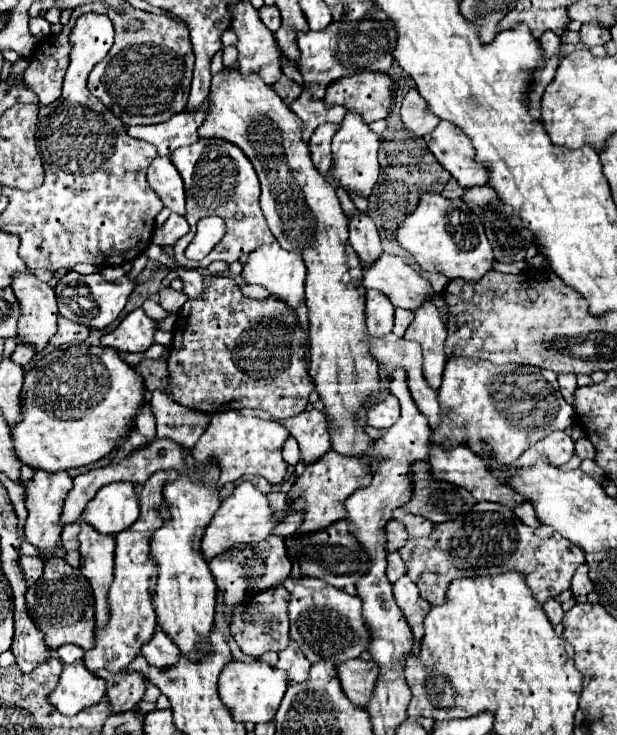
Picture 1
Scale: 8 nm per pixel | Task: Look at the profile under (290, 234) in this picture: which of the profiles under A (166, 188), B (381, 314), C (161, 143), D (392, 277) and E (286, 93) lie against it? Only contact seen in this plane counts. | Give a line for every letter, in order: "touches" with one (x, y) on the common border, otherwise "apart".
A: apart
B: touches (364, 314)
C: touches (203, 119)
D: touches (362, 278)
E: touches (279, 96)

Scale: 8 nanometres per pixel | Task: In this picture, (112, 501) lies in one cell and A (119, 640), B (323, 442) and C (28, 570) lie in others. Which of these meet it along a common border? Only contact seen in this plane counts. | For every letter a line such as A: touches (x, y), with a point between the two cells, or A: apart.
A: touches (139, 510)
B: apart
C: apart

